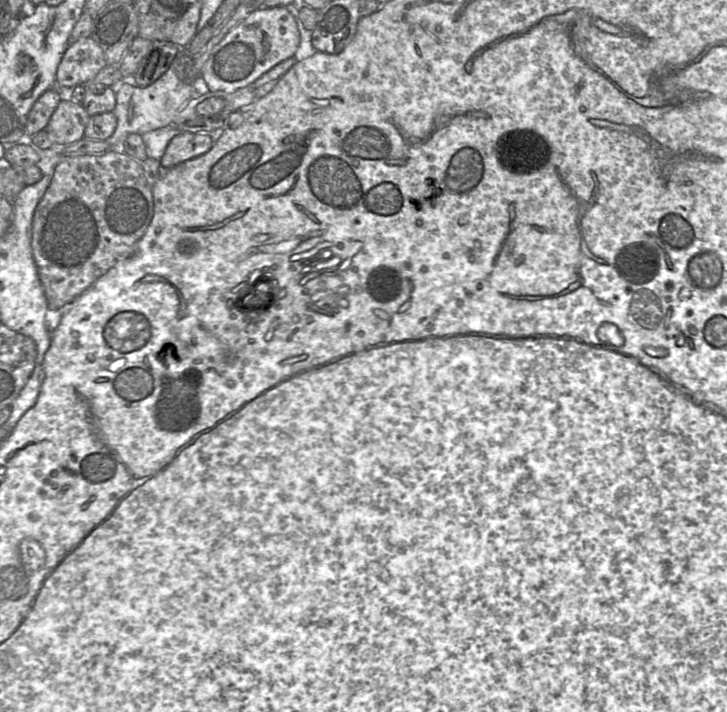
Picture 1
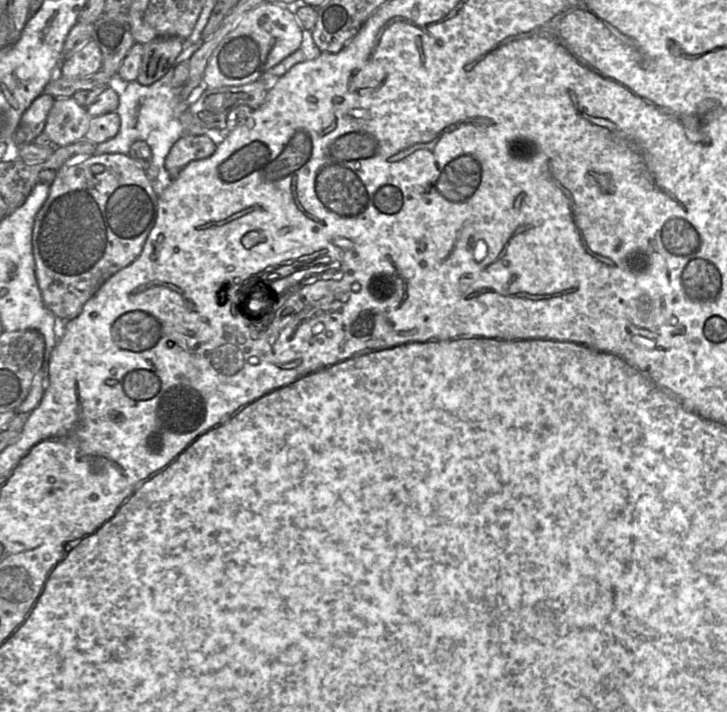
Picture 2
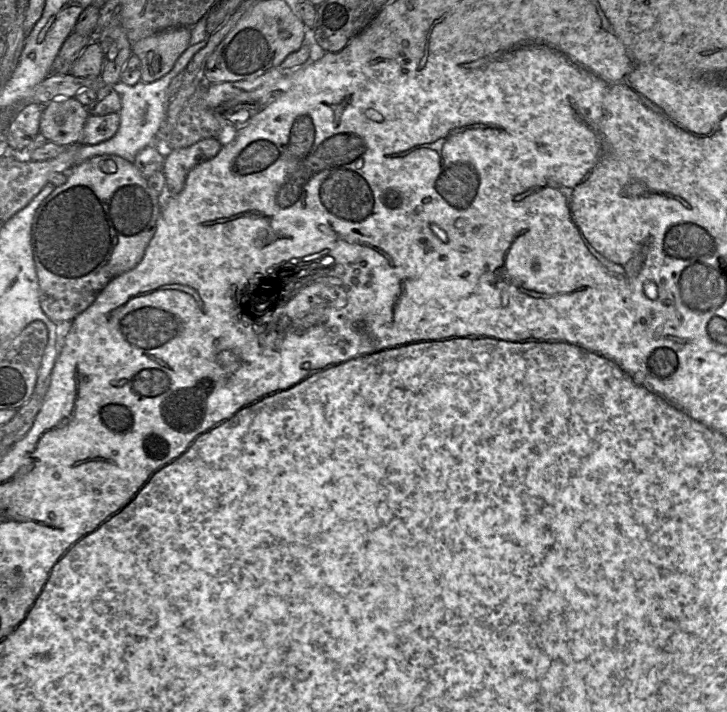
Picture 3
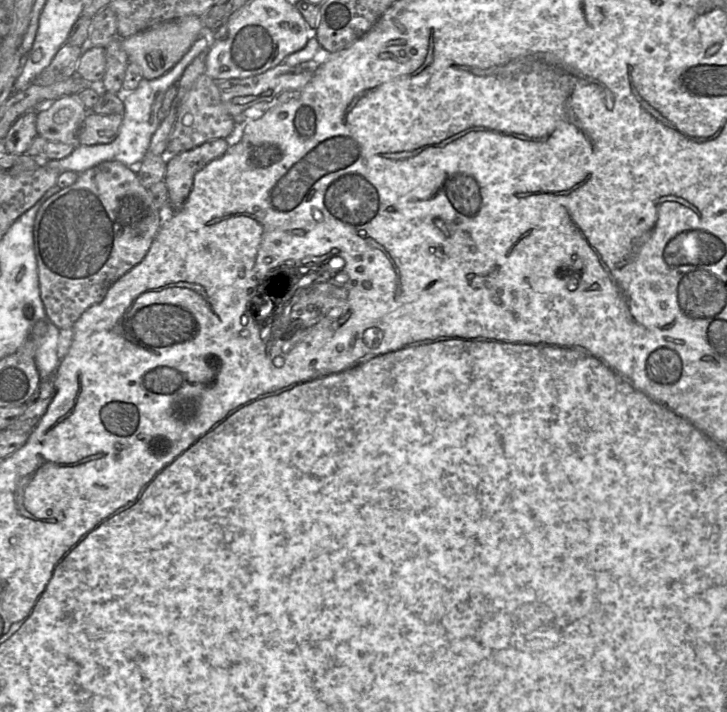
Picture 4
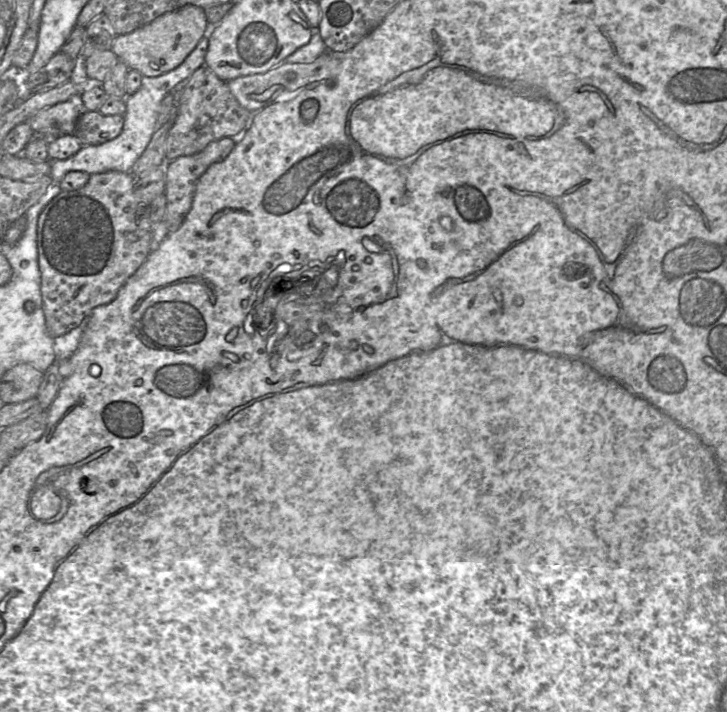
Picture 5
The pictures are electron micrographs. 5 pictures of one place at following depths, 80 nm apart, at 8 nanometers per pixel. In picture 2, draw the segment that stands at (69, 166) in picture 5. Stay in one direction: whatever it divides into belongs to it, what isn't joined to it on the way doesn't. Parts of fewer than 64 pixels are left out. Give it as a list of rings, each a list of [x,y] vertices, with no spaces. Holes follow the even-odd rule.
[[[205,42],[187,43],[169,71],[153,84],[142,85],[137,81],[132,81],[119,86],[119,106],[116,113],[120,117],[120,129],[114,137],[97,144],[94,155],[104,153],[128,154],[133,142],[136,140],[145,141],[151,131],[163,127],[174,117],[178,118],[182,102],[184,101],[181,101],[179,97],[179,89],[174,88],[172,85],[172,79],[175,74],[174,68],[182,62],[189,61],[192,55],[201,48],[203,43]]]

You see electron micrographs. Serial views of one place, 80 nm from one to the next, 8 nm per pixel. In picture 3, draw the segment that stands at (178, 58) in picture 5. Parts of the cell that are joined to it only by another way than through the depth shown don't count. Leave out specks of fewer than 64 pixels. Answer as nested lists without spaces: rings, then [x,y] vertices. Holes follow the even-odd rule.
[[[177,27],[160,31],[132,43],[132,52],[141,61],[141,81],[154,82],[171,71],[177,59],[190,46],[191,27]]]

